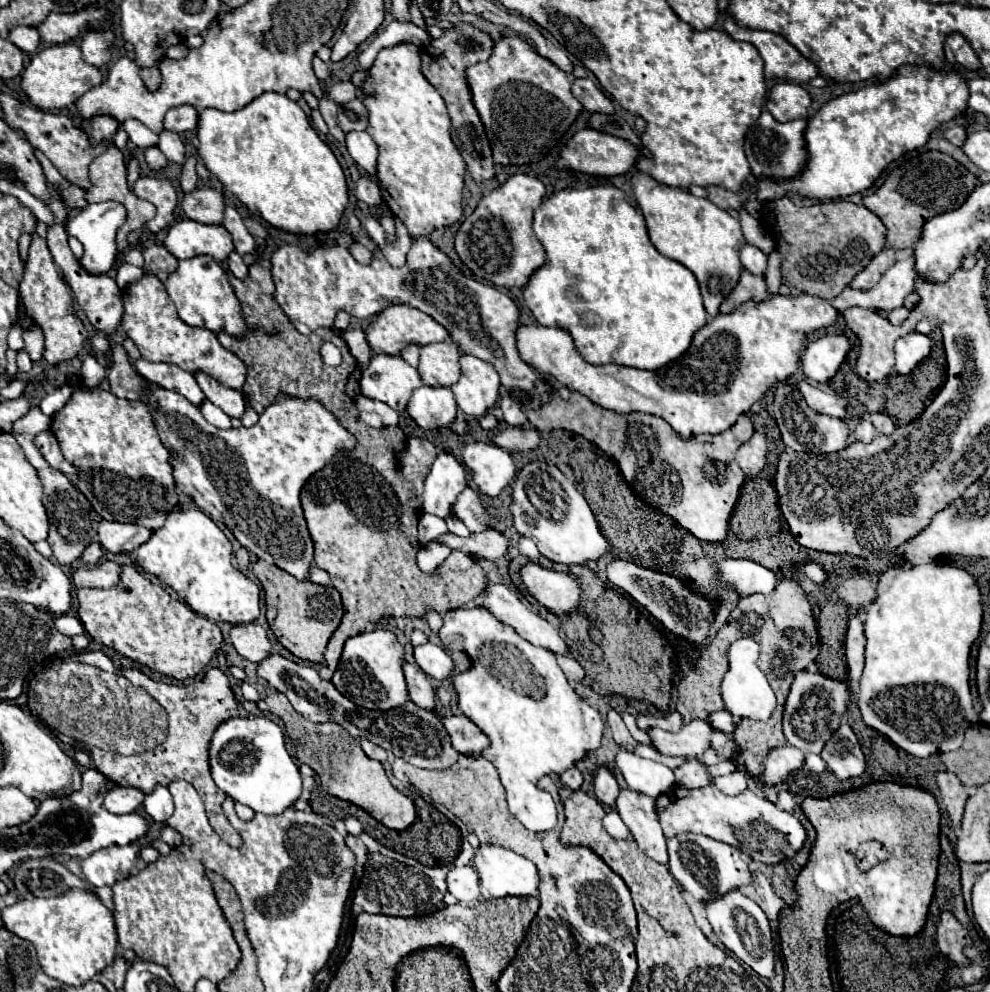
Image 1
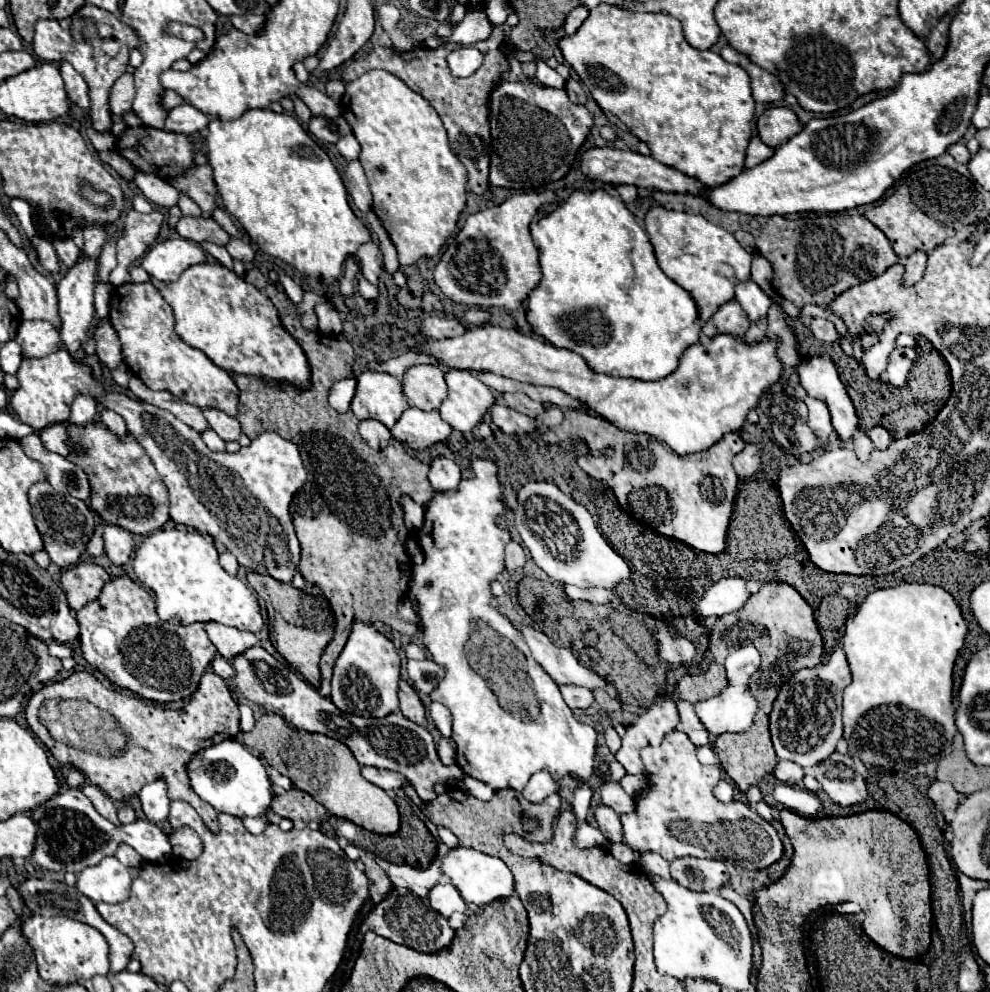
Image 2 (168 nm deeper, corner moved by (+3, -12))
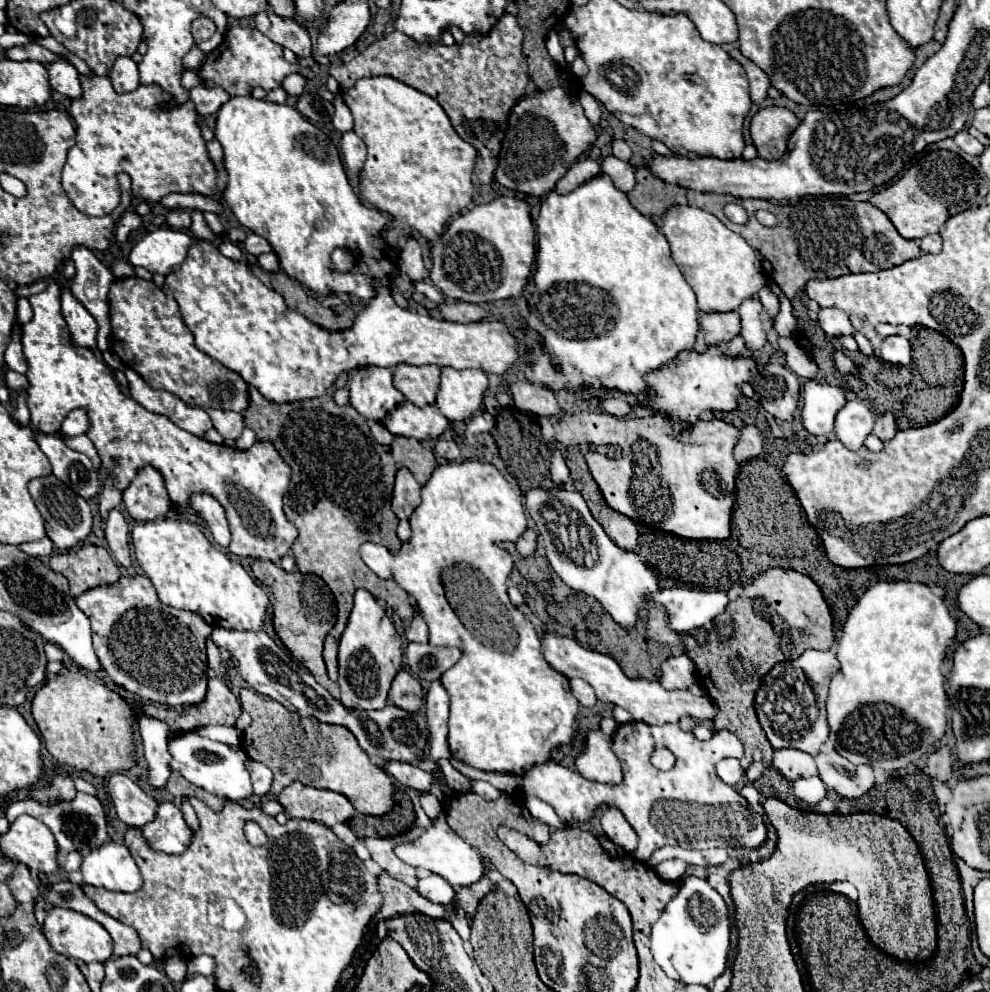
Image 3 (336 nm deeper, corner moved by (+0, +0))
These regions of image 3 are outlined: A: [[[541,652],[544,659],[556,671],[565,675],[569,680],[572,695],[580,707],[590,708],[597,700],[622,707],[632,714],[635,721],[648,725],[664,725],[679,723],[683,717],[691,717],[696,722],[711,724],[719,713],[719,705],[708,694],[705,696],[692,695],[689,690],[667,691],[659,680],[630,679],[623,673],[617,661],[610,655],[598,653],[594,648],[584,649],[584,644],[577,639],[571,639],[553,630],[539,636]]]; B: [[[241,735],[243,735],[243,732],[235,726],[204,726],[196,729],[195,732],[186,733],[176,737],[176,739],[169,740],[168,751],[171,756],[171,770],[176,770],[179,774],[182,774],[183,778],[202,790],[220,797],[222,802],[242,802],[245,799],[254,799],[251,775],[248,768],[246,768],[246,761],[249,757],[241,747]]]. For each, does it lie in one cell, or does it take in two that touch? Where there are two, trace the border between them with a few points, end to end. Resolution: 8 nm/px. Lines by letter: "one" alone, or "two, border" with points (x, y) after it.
A: two, border (568, 679), (572, 677), (583, 678), (591, 686), (597, 699)
B: two, border (195, 732), (208, 736), (213, 740), (240, 746)

